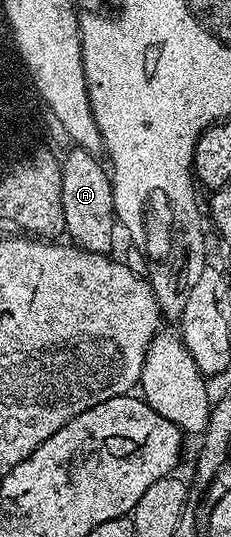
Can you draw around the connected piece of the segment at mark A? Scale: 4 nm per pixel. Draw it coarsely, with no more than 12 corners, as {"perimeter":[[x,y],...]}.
{"perimeter":[[89,149],[59,161],[64,231],[107,253],[118,224],[109,169]]}

